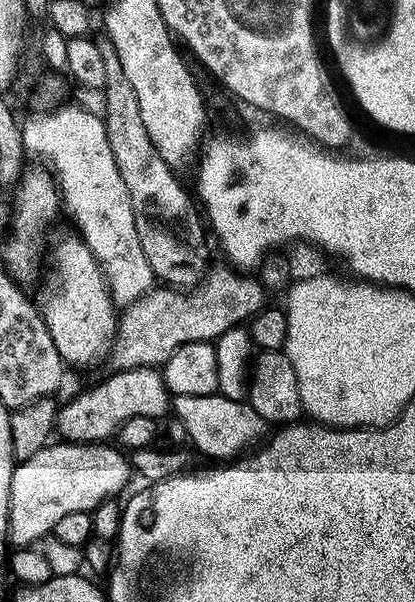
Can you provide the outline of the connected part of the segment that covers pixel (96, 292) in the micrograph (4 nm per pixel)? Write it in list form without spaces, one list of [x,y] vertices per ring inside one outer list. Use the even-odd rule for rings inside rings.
[[[68,235],[57,241],[46,285],[40,310],[63,364],[98,363],[105,355],[107,358],[114,345],[119,316],[100,265],[79,236]]]

